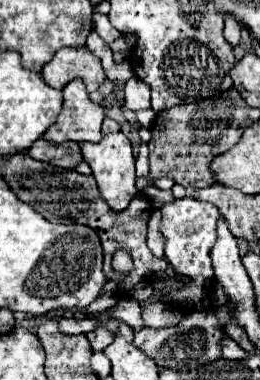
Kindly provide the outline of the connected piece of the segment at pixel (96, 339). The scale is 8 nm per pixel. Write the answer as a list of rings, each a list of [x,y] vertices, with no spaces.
[[[99,327],[99,329],[91,331],[91,333],[87,333],[87,339],[89,339],[93,351],[103,351],[103,347],[113,341],[111,337],[113,337],[113,333],[107,331],[107,329],[103,329],[103,327]]]

